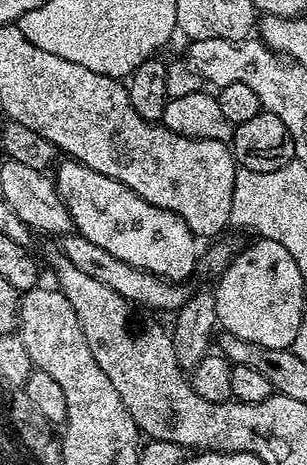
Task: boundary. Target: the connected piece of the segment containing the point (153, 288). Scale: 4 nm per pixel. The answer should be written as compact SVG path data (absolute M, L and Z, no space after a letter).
M77 231L62 234L61 241L62 251L69 259L69 263L74 263L80 271L85 271L85 275L105 283L105 287L113 287L113 291L117 291L117 295L130 301L132 306L144 305L147 309L178 311L188 299L189 289L186 289L188 287L186 284L167 281L149 271L133 267L117 259L115 255L109 255L109 251L97 247L97 243L89 243L89 239L85 239Z

